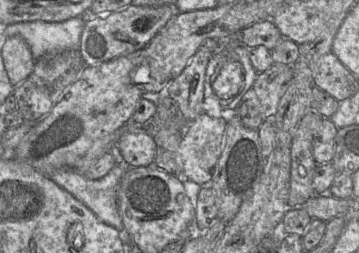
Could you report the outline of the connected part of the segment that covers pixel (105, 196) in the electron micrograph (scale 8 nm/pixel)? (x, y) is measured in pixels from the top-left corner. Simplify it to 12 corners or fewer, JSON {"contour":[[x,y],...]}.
{"contour":[[128,166],[88,179],[72,169],[49,178],[101,221],[123,231],[117,189]]}

